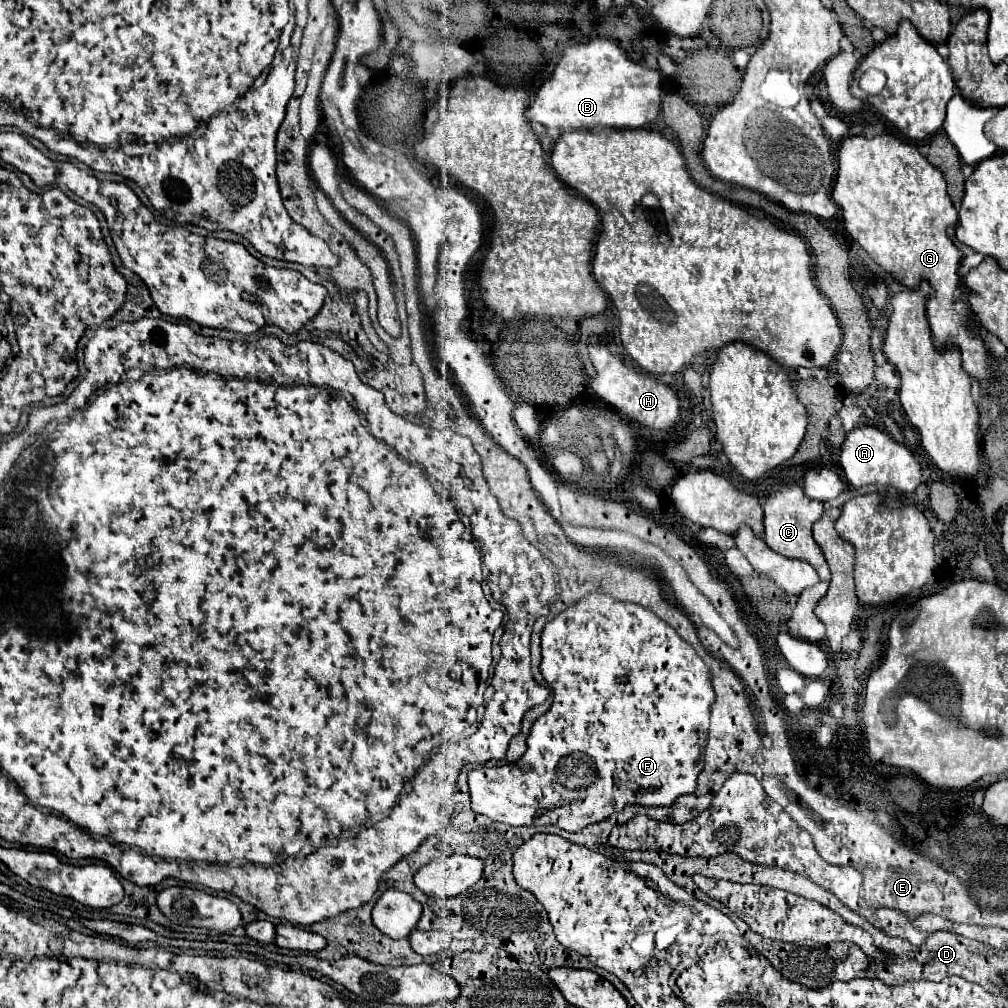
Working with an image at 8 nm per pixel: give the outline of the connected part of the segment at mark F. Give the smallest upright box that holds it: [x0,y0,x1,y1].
[468,594,714,832]

